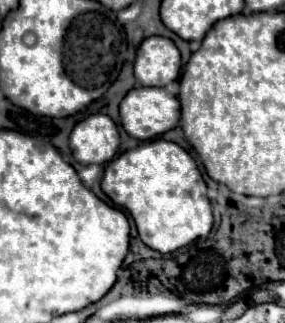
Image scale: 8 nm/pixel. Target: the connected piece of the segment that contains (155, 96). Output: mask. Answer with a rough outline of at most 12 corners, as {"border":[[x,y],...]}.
{"border":[[133,87],[121,125],[149,141],[179,121],[179,99],[163,87]]}

